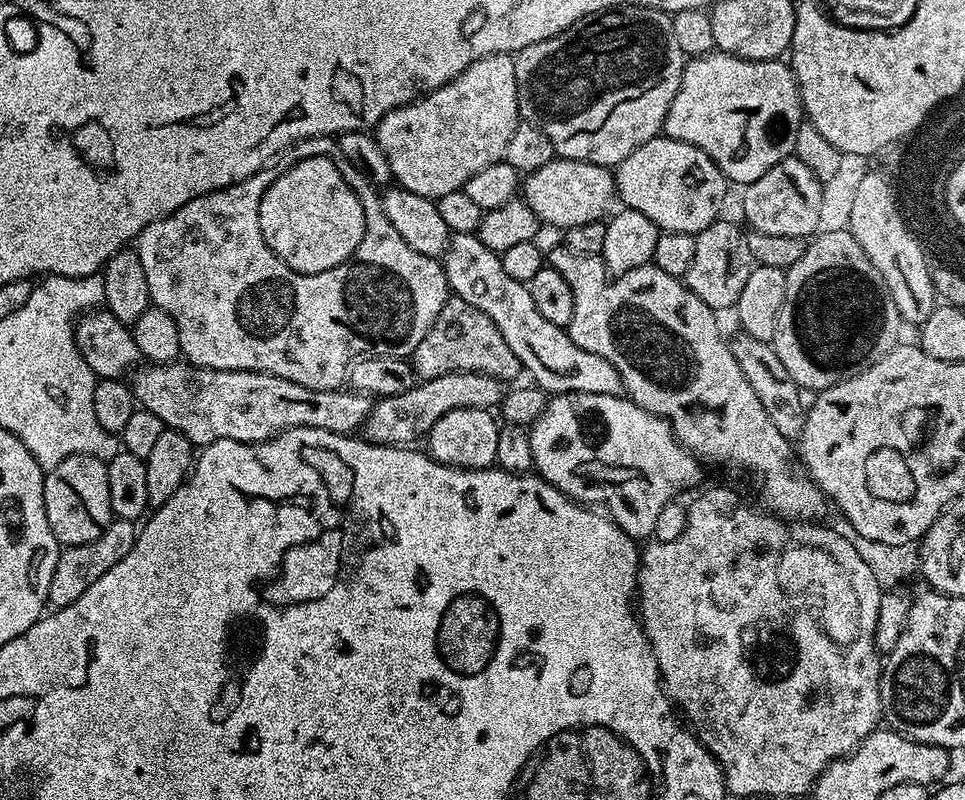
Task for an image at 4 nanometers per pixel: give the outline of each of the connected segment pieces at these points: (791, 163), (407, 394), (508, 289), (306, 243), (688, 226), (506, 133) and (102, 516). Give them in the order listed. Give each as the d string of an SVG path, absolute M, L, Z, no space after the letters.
M789 158L770 166L762 178L758 178L753 184L747 185L744 192L744 216L748 219L748 228L762 234L786 234L808 238L817 231L818 214L822 205L823 187L822 181L810 171L802 162L795 158Z
M477 372L442 374L442 378L417 382L402 394L379 397L373 403L370 414L364 419L362 436L372 444L385 444L395 448L412 446L417 443L415 440L423 441L438 418L442 418L450 410L462 407L499 409L505 391L505 385L501 381L486 374Z
M457 232L448 241L448 249L442 257L444 276L448 280L448 287L451 295L470 302L494 326L498 326L498 334L506 338L506 346L518 354L518 362L525 373L532 375L531 383L537 388L543 388L545 393L555 394L557 392L585 392L586 394L610 394L611 396L621 395L620 375L606 358L598 358L598 354L590 354L590 350L582 350L582 346L574 346L574 342L568 337L567 331L554 322L546 322L542 314L538 314L538 306L534 306L534 298L530 298L530 290L527 284L518 282L502 270L502 262L499 255L492 252L480 241L479 235L471 232Z
M305 156L273 179L259 203L263 240L296 273L333 269L357 249L365 236L361 200L328 156Z
M663 134L638 146L622 163L615 165L616 195L626 208L646 214L665 232L698 233L721 219L729 181L707 152Z
M507 52L487 56L466 66L466 70L462 70L462 74L455 76L450 83L387 112L376 124L374 135L378 146L382 146L382 154L386 154L386 162L390 162L392 180L399 187L437 201L442 194L461 191L464 183L474 178L478 170L486 170L486 166L494 166L494 162L503 160L506 145L522 122L518 110L518 86L514 78L515 65L515 59Z
M86 454L62 458L58 466L47 469L44 477L44 505L50 530L54 530L54 538L60 545L94 542L94 538L98 538L98 534L102 534L102 530L106 530L114 518L110 506L107 463Z

